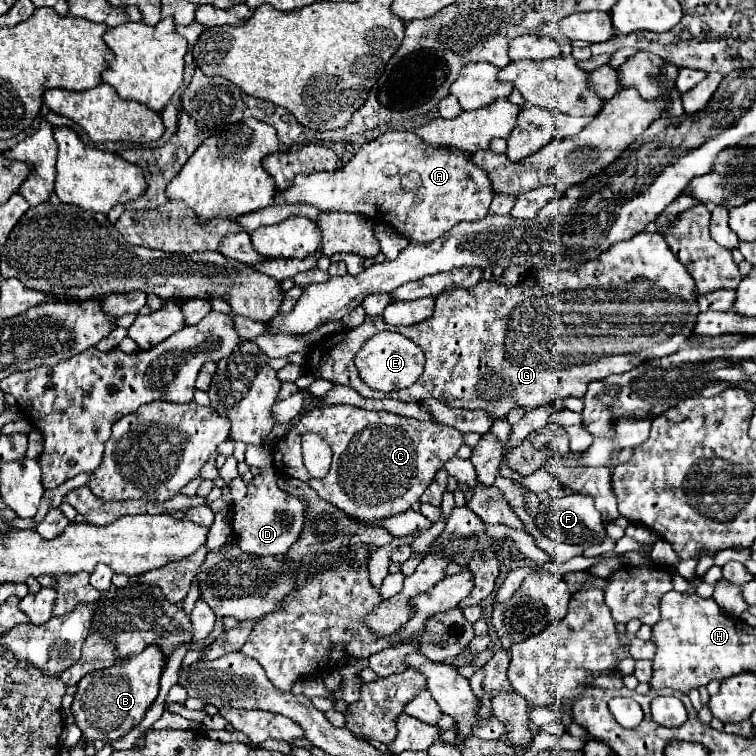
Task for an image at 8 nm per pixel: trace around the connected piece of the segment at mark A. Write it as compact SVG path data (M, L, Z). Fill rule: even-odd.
M389 130L375 140L365 142L355 156L337 168L337 172L319 172L307 178L295 178L291 190L279 192L275 204L313 204L321 210L341 210L361 214L373 222L383 222L393 226L395 230L403 232L409 242L431 242L439 238L451 226L463 220L481 220L489 214L491 200L495 190L491 186L491 178L471 160L471 154L463 150L449 150L449 148L435 148L425 144L413 130Z

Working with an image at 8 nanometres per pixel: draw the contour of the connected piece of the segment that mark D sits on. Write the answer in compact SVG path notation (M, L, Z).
M273 466L263 468L259 476L255 476L247 484L247 494L241 502L233 504L233 540L247 554L255 556L283 556L299 538L303 528L305 502L289 496L287 492L277 488L277 472Z

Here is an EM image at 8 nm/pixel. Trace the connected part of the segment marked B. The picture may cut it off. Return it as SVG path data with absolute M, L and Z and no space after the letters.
M147 646L141 654L131 658L119 658L111 668L103 672L85 674L77 684L77 692L73 696L73 716L75 724L81 728L83 736L93 742L113 742L125 736L131 728L135 728L149 706L155 702L159 694L159 680L165 668L165 654L159 646Z

